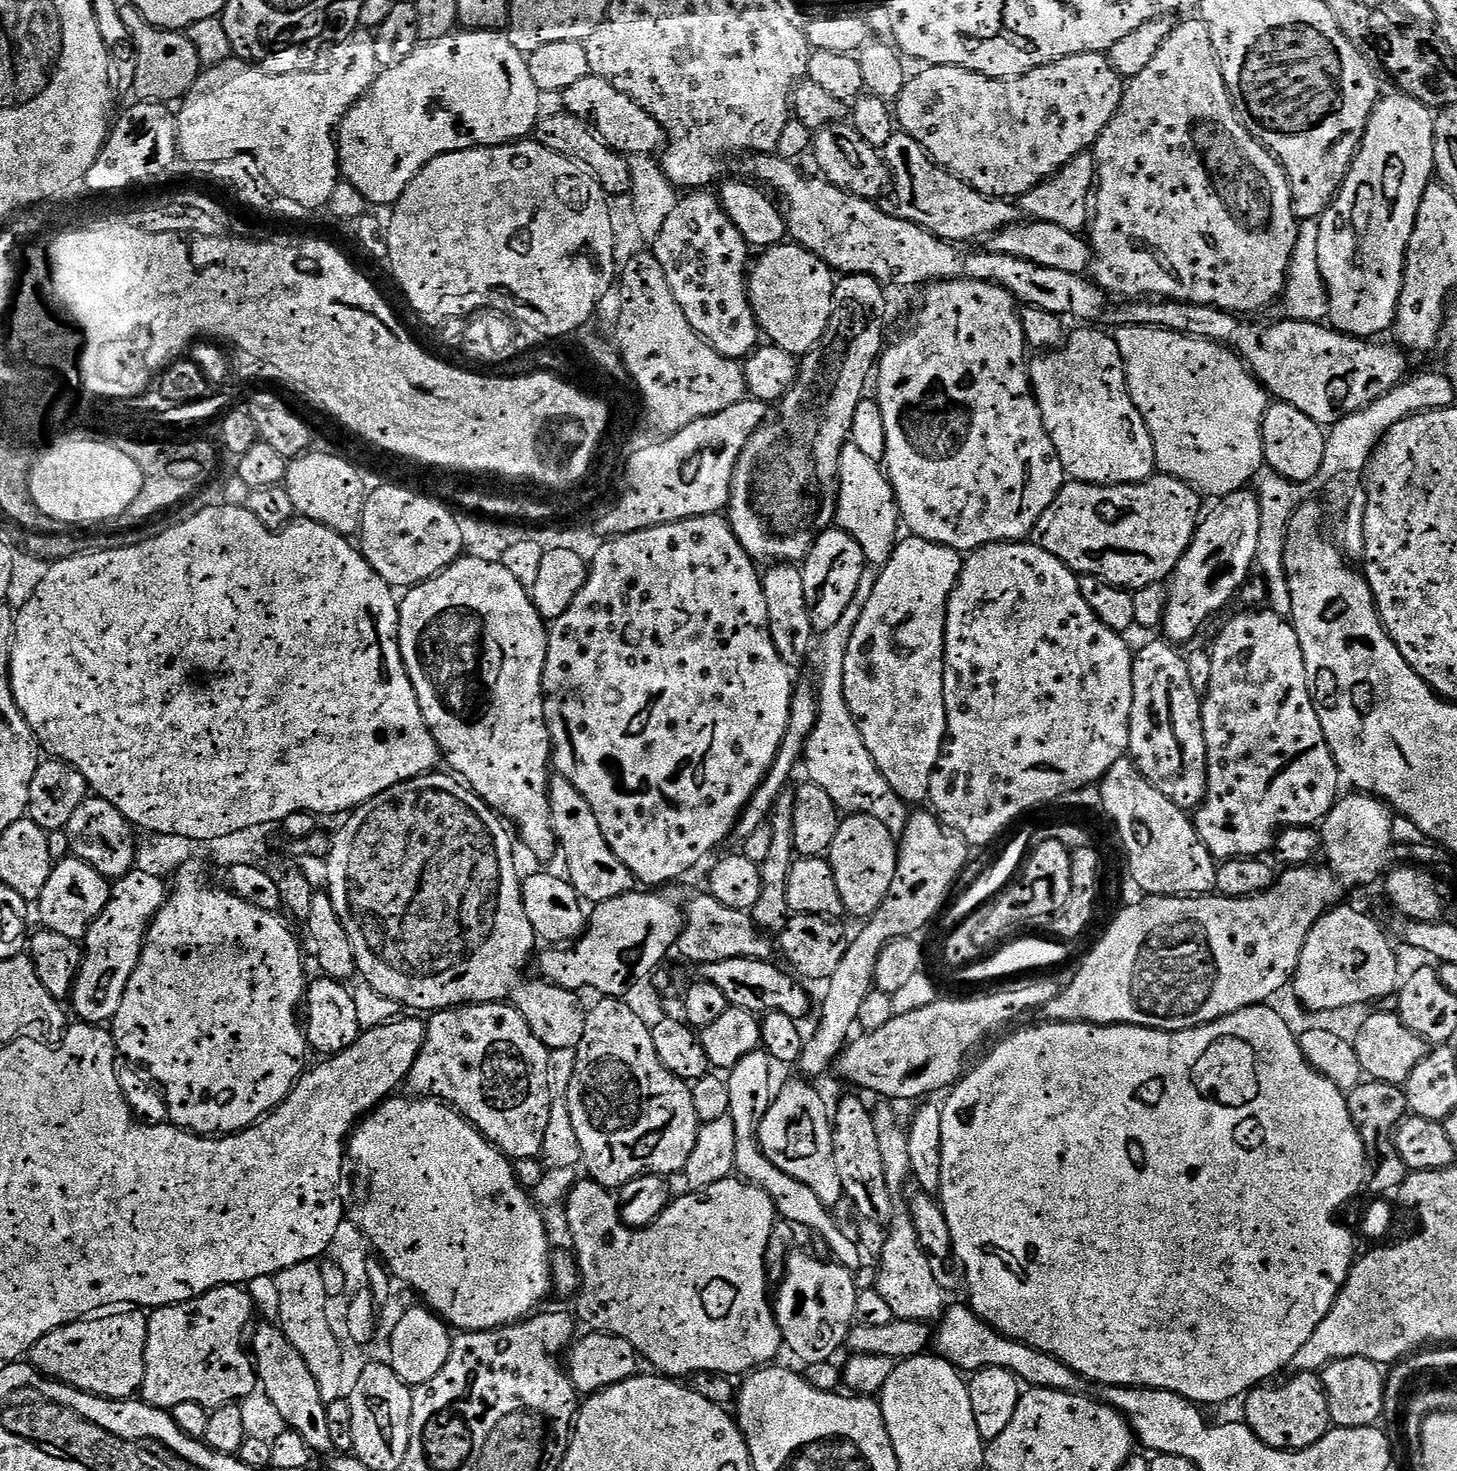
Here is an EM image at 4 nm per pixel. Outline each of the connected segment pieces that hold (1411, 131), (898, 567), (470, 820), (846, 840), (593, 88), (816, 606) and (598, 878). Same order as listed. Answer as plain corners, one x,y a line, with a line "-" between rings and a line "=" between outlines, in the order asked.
1395,94
1396,96
1385,95
1372,109
1372,115
1368,120
1368,129
1364,132
1364,141
1360,144
1360,151
1356,153
1356,159
1352,162
1352,169
1348,171
1348,177
1344,179
1344,185
1336,194
1336,199
1320,217
1320,233
1318,234
1318,266
1322,270
1324,285
1328,287
1328,320
1331,327
1346,336
1357,338
1376,338
1379,332
1384,332
1393,327
1396,323
1396,307
1400,301
1400,291
1404,281
1404,259
1408,257
1408,243
1414,234
1414,222
1422,202
1422,194
1427,190
1430,181
1434,176
1436,163
1434,162
1434,138
1436,137
1436,116
1433,109
1422,106
1412,96
=
908,534
897,543
892,551
892,556
887,564
879,569
874,586
874,594
870,594
870,602
862,610
862,618
854,626
854,634
850,638
848,653
844,659
842,669
842,683
844,686
844,697
846,706
862,734
862,742
866,742
866,750
870,750
870,758
878,766
882,778
890,782
894,794
902,798
909,806
920,806
928,800
930,794
930,778
934,774
937,762
940,761
940,751
944,748
944,737
948,734
948,719
946,718
946,706
944,705
944,631
946,630
946,618
948,617
948,599
956,588
962,567
961,553
955,552
934,542
926,542
922,538
=
433,770
422,776
415,776
401,784
395,784
381,796
367,800
347,817
332,840
332,849
328,852
327,895
332,897
338,918
350,938
350,946
354,950
356,971
378,994
386,994
386,998
394,998
405,1009
417,1008
420,1012
431,1014
449,1008
458,1008
470,1004
495,1004
509,999
508,995
520,984
520,968
528,964
532,951
538,945
536,931
530,926
530,918
524,909
522,895
522,876
516,873
516,860
508,856
512,848
512,836
507,832
505,821
493,812
482,797
473,792
467,784
455,775
443,776
440,770
=
855,814
845,815
841,819
840,829
830,849
830,863
849,917
875,916
881,902
887,898
890,886
896,883
897,855
898,844
894,834
882,826
882,822
=
589,74
582,78
582,82
563,92
562,100
563,107
570,115
577,116
600,137
602,143
625,157
652,156
665,147
666,137
662,126
658,126
658,122
654,122
654,118
650,118
650,114
646,114
646,110
642,110
638,102
614,90
614,86
610,86
610,82
602,78
=
829,530
819,536
808,557
802,561
804,589
813,633
823,634
830,630
830,626
837,624
838,618
846,614
846,606
850,606
858,590
858,582
865,567
864,551
853,536
839,530
=
563,774
551,777
548,793
552,810
552,828
556,833
559,851
564,852
564,860
568,863
567,879
576,888
580,899
589,905
605,904
614,898
624,896
633,891
634,877
632,871
610,850
610,842
602,834
602,826
598,826
598,818
594,818
594,810
590,810
590,802
576,789

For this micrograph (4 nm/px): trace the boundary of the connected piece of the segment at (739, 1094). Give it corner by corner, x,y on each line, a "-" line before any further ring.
757,1050
746,1054
746,1058
742,1058
742,1062
738,1062
735,1068
727,1073
726,1083
729,1090
729,1106
730,1120
734,1125
735,1133
738,1141
738,1155
736,1157
735,1171
738,1173
739,1179
748,1181
749,1184
759,1184
767,1180
780,1180
782,1170
778,1170
770,1162
770,1159
760,1147
759,1138
757,1136
758,1116
748,1109
748,1100
764,1100
767,1101
773,1095
772,1090
772,1068
774,1061
767,1051

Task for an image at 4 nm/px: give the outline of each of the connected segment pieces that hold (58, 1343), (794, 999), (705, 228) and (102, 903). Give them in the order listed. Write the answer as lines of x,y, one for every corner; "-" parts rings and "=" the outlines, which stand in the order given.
116,1310
111,1314
85,1318
71,1332
69,1340
43,1336
33,1346
30,1363
37,1372
49,1380
59,1380
61,1384
69,1384
71,1388
109,1400
127,1400
143,1389
148,1337
148,1316
143,1311
=
751,956
719,960
713,964
703,965
703,979
718,986
718,990
726,994
731,1007
757,1014
777,1012
789,1015
797,1022
803,1021
803,1016
812,1008
812,1000
803,988
805,985
791,971
783,972
778,965
772,963
771,959
753,960
=
696,190
685,195
688,196
685,200
684,197
677,199
670,218
666,218
666,226
662,226
662,234
658,234
654,241
654,255
670,282
670,290
678,306
682,306
682,314
686,314
686,322
690,322
692,329
718,354
740,362
751,356
762,340
762,329
752,308
752,297
748,295
750,246
720,207
719,199
708,194
707,191
=
69,858
55,865
38,897
40,916
44,919
43,927
50,932
62,934
68,940
80,942
87,937
92,927
112,899
112,888
109,881
98,870
94,870
84,860

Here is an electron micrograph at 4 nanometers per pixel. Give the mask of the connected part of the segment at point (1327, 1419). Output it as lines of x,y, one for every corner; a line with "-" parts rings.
1302,1372
1293,1377
1289,1384
1284,1384
1273,1392
1256,1390
1247,1397
1249,1408
1246,1423
1259,1440
1266,1442
1272,1448
1285,1450
1309,1448
1333,1427
1323,1379
1310,1372

